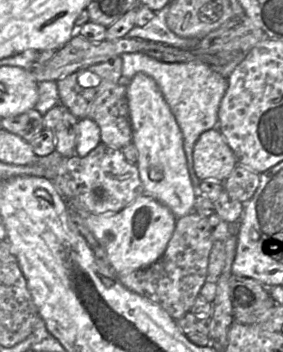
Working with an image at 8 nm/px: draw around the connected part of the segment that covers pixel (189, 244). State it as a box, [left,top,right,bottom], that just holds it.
[117,212,214,320]

